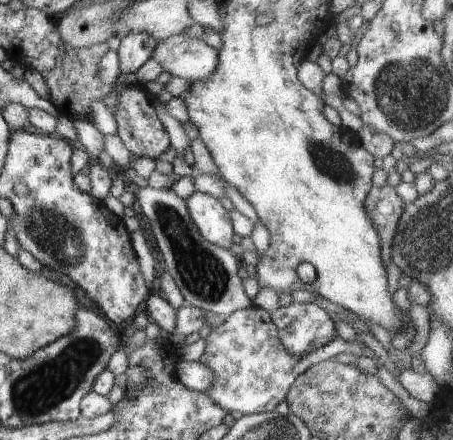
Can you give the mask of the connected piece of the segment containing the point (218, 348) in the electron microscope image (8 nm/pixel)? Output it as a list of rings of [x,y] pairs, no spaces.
[[[252,304],[252,307],[234,311],[226,317],[224,323],[218,327],[204,332],[206,347],[204,354],[198,363],[206,365],[210,373],[214,373],[214,385],[210,385],[208,391],[204,391],[216,405],[220,405],[224,411],[240,411],[243,415],[262,412],[272,412],[278,403],[285,401],[287,392],[294,381],[312,365],[319,362],[334,359],[340,353],[353,353],[356,356],[371,358],[378,367],[377,377],[382,385],[390,389],[401,401],[402,405],[410,411],[415,421],[429,420],[432,410],[429,404],[417,401],[397,381],[394,373],[390,372],[378,361],[378,357],[372,349],[360,347],[360,345],[348,343],[342,338],[335,338],[325,347],[313,350],[304,356],[292,356],[284,348],[278,337],[276,325],[272,323],[269,311],[260,309]]]

